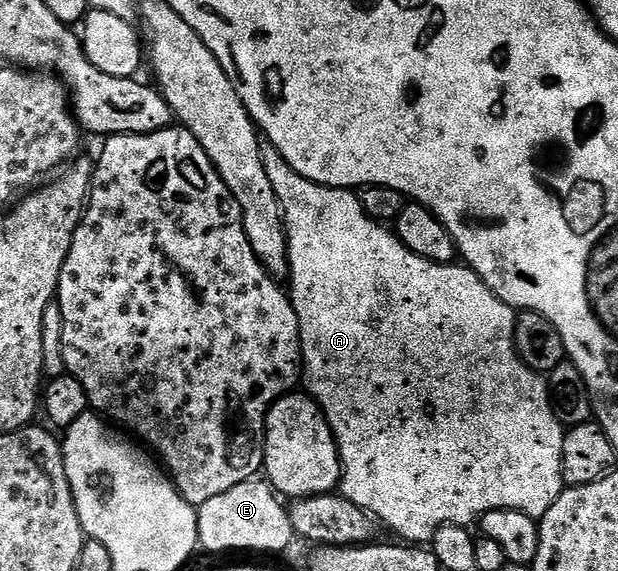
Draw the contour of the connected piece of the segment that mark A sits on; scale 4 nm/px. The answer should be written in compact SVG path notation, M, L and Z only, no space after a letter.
M261 140L260 154L266 175L270 175L270 187L274 187L274 195L278 195L280 209L284 212L284 230L288 236L288 277L292 281L290 296L300 328L302 377L305 382L308 380L307 392L324 412L336 436L341 467L339 492L350 499L350 503L374 514L387 532L389 529L397 533L401 537L397 538L404 543L431 542L443 525L472 527L481 517L499 509L522 511L537 519L544 517L566 488L562 471L562 443L566 429L548 402L547 380L526 367L516 353L514 327L517 310L498 299L498 295L482 283L471 267L463 263L439 265L414 255L414 251L404 246L387 224L366 215L359 196L353 190L319 185L298 175L269 141Z

